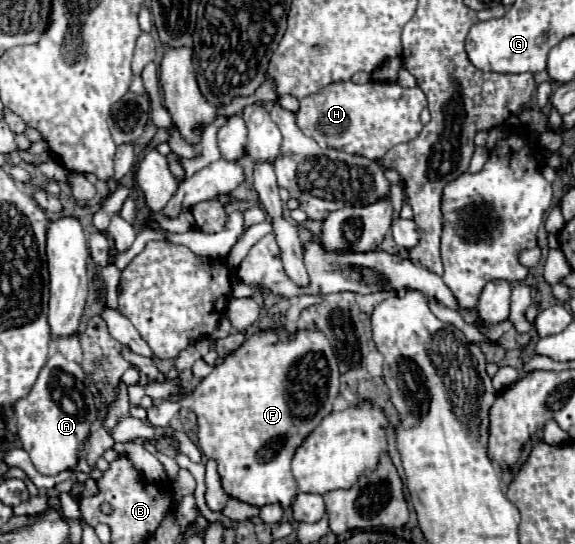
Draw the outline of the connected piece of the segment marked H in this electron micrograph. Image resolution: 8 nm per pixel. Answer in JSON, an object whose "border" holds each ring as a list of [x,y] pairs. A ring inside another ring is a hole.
{"border":[[[347,80],[333,82],[319,92],[305,96],[295,116],[303,134],[311,136],[319,146],[381,160],[387,150],[413,140],[421,132],[423,124],[419,114],[425,106],[427,102],[421,88],[403,88],[395,82],[355,84]]]}

